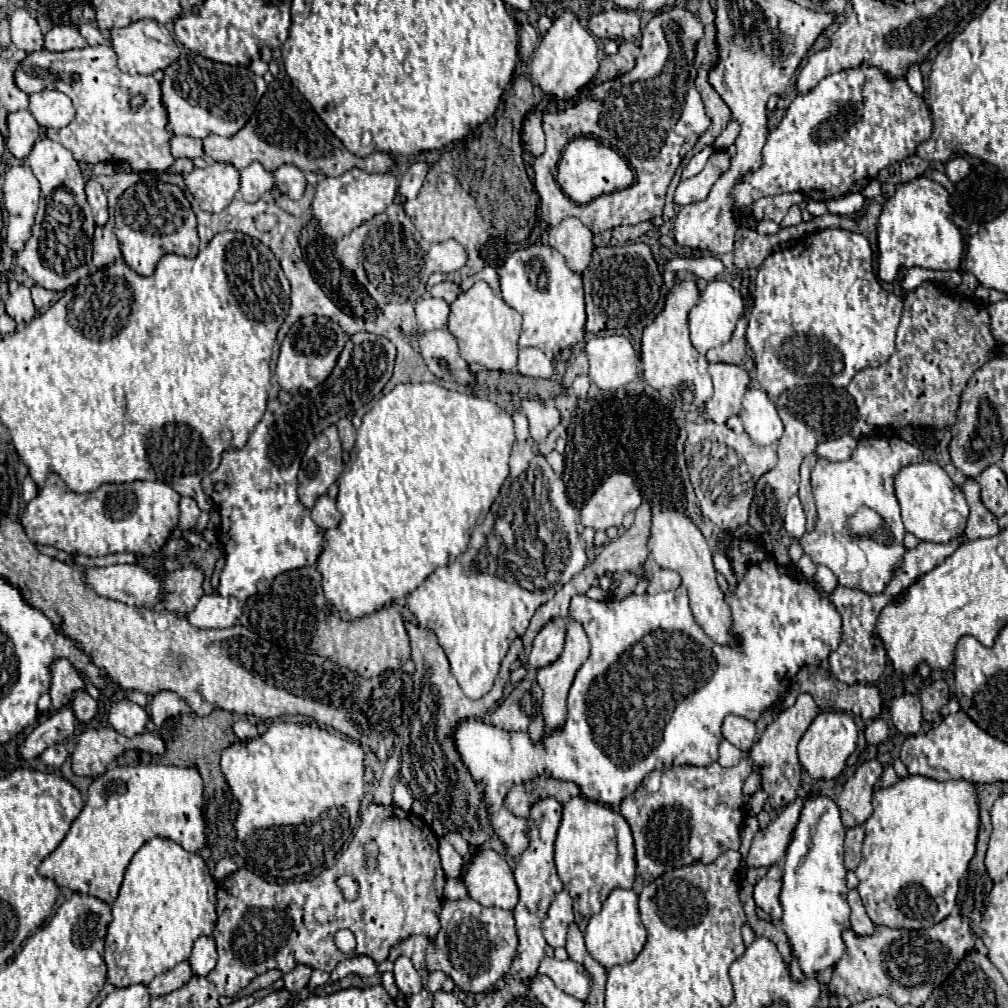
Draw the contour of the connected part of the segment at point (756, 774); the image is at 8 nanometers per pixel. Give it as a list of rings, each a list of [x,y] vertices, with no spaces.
[[[756,769],[756,771],[752,771],[752,773],[750,773],[750,777],[748,777],[748,779],[746,779],[746,783],[744,783],[744,793],[748,793],[748,795],[756,793],[756,791],[760,789],[760,779],[762,779],[760,771],[758,771],[758,769]]]

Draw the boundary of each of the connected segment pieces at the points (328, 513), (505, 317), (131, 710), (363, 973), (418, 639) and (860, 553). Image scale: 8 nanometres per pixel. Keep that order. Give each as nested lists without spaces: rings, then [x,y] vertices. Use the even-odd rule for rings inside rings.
[[[322,495],[316,505],[312,507],[312,519],[316,521],[318,527],[322,529],[330,529],[332,525],[338,525],[340,521],[340,511],[336,507],[336,503],[328,497],[328,495]]]
[[[478,281],[468,291],[460,293],[458,299],[450,305],[448,329],[456,337],[460,347],[460,357],[468,363],[480,363],[486,369],[494,371],[514,371],[518,363],[518,337],[520,337],[522,317],[512,307],[496,295],[488,283]]]
[[[126,699],[112,703],[108,709],[108,725],[118,733],[122,733],[124,737],[134,737],[142,733],[146,721],[148,721],[146,709]]]
[[[366,955],[346,959],[346,961],[342,961],[334,967],[334,971],[330,973],[330,979],[332,979],[332,982],[336,982],[338,979],[350,975],[350,973],[356,973],[360,977],[370,977],[370,975],[376,973],[376,963]]]
[[[406,623],[406,631],[410,635],[412,661],[416,663],[416,673],[412,675],[416,703],[414,703],[414,715],[410,721],[410,745],[402,749],[400,775],[408,783],[408,789],[412,791],[412,795],[424,805],[422,819],[428,825],[432,825],[432,821],[438,819],[448,833],[458,831],[464,835],[464,839],[472,847],[482,847],[492,837],[490,815],[484,803],[484,791],[470,777],[470,771],[466,769],[458,753],[458,747],[454,743],[454,727],[460,721],[478,719],[502,699],[504,685],[510,675],[510,665],[524,657],[525,649],[522,639],[516,639],[508,655],[504,657],[494,689],[488,695],[484,695],[480,701],[472,701],[462,693],[456,677],[450,673],[446,653],[442,645],[438,643],[434,631],[420,625],[412,625],[412,623]]]
[[[866,437],[860,439],[856,449],[852,451],[848,461],[818,461],[812,469],[812,493],[816,499],[816,509],[818,509],[818,521],[812,533],[806,533],[800,539],[800,545],[804,553],[808,553],[816,565],[828,565],[838,577],[838,583],[844,587],[856,587],[866,593],[880,593],[886,583],[892,579],[892,571],[900,563],[900,557],[904,555],[904,525],[900,519],[900,509],[898,501],[894,497],[894,475],[908,463],[922,461],[924,455],[920,449],[914,449],[914,445],[906,443],[900,437]],[[866,507],[874,509],[880,513],[884,523],[888,525],[888,531],[884,523],[874,523],[874,511],[868,511]]]

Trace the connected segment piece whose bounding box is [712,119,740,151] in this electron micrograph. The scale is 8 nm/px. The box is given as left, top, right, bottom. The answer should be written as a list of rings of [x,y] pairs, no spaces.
[[[732,119],[732,121],[728,123],[728,127],[716,137],[716,141],[712,143],[712,147],[714,147],[716,151],[726,151],[730,145],[734,145],[738,133],[740,133],[740,125]]]

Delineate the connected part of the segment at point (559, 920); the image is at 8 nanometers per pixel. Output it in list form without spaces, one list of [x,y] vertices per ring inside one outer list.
[[[560,891],[552,901],[546,919],[542,921],[542,933],[550,947],[564,947],[566,945],[566,929],[574,921],[572,913],[572,899],[568,891]]]

